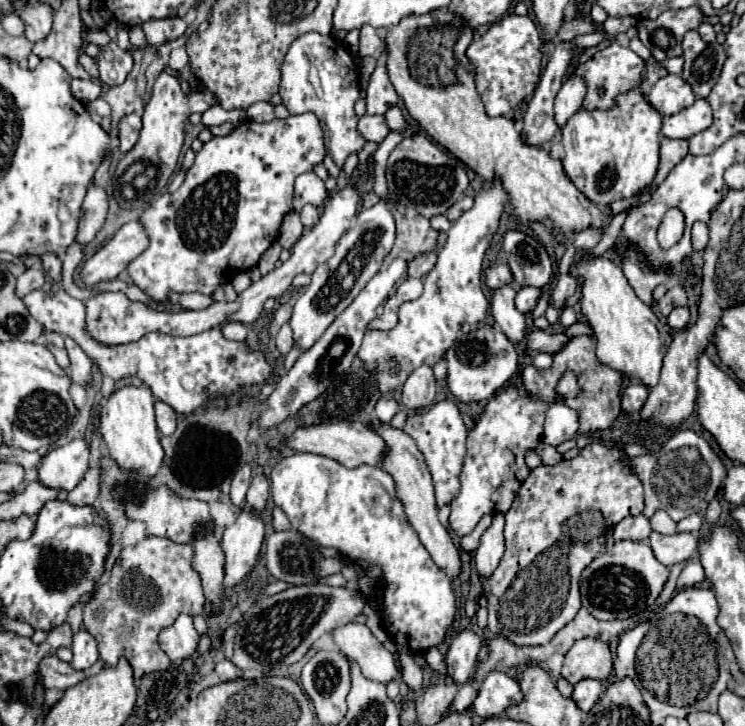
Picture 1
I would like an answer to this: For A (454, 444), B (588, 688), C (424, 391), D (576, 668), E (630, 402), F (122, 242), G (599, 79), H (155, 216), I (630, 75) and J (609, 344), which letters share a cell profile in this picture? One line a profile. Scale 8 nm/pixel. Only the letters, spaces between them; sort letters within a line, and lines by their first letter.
A
B
C
D
E
F
G I
H
J

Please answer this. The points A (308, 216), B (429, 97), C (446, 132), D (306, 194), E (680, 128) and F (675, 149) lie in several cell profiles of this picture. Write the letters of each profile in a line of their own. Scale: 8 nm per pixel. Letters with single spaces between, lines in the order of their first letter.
A
B C
D
E
F

